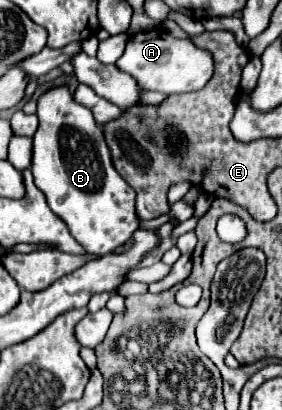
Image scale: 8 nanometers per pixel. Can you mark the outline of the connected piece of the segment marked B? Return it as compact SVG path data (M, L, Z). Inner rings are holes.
M54 86L38 98L38 118L40 126L34 134L34 154L32 154L32 174L34 184L44 192L48 206L54 214L64 218L70 234L92 254L108 254L116 246L132 238L138 228L138 218L134 210L134 190L124 182L124 178L114 170L110 162L110 150L104 142L102 126L94 120L92 112L78 104L68 90L68 86Z

